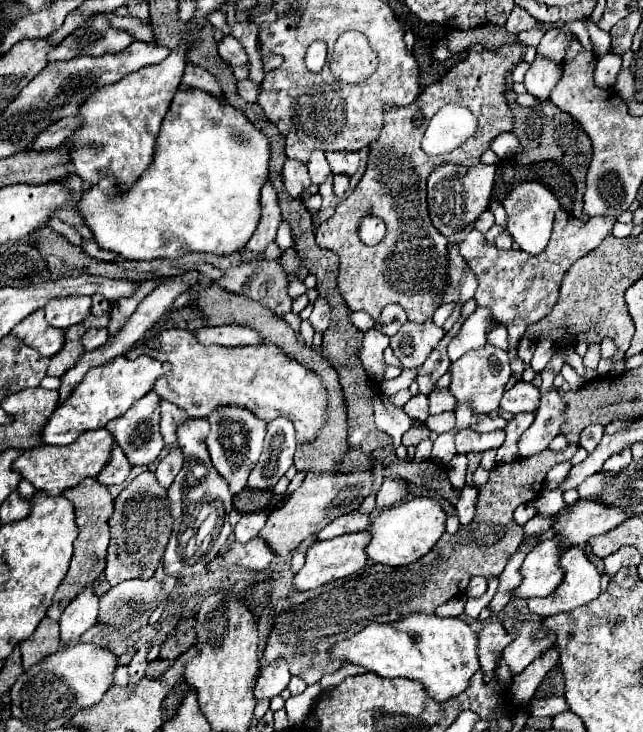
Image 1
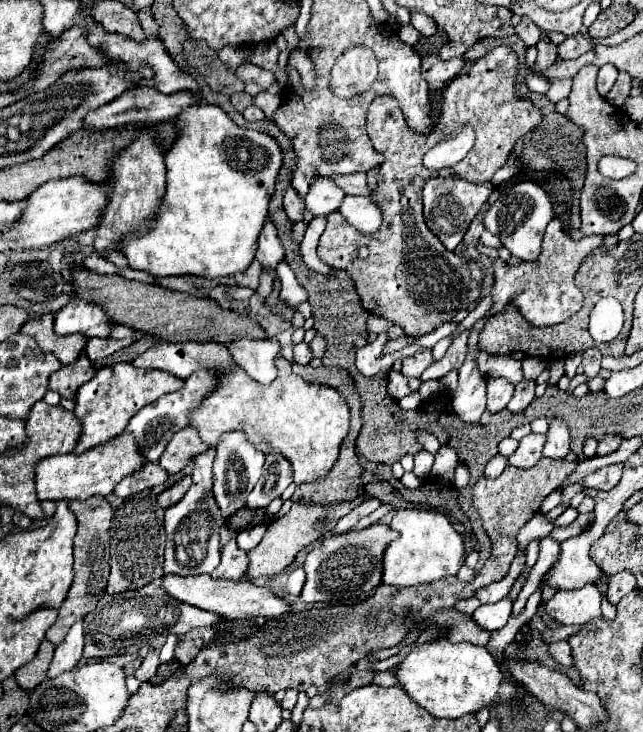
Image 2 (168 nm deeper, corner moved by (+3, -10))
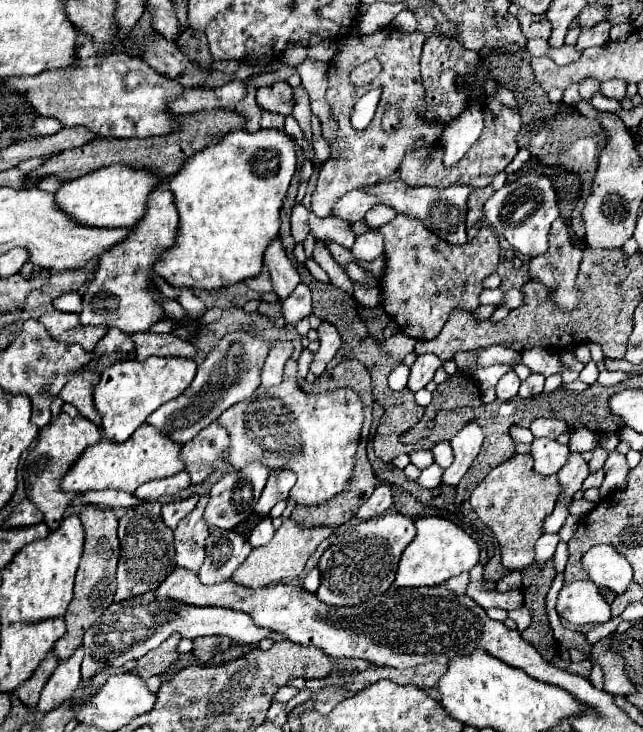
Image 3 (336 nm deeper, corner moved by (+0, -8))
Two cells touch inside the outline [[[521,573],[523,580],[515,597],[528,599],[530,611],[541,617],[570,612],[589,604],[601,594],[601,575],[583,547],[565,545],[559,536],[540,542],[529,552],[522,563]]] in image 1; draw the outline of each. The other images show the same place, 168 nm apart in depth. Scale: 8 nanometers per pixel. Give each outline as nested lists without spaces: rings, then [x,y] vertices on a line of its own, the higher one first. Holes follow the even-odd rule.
[[[555,536],[540,542],[529,552],[521,566],[523,580],[515,597],[530,599],[552,595],[564,579],[560,559],[569,547],[562,538]]]
[[[570,546],[569,550],[561,555],[560,566],[561,569],[564,569],[564,579],[562,579],[556,591],[546,597],[533,597],[528,599],[527,606],[533,614],[541,617],[550,617],[562,612],[570,612],[579,608],[579,606],[589,604],[589,602],[592,602],[592,600],[600,596],[601,575],[585,553],[583,547]]]

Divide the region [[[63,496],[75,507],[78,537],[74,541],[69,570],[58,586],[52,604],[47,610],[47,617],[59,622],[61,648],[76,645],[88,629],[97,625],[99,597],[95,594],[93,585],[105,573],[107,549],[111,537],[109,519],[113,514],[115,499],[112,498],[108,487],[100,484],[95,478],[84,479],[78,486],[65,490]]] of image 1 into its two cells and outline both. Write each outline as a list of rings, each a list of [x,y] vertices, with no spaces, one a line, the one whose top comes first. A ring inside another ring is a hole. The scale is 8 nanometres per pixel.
[[[86,478],[78,486],[70,487],[63,492],[63,496],[72,502],[75,507],[75,521],[78,528],[78,537],[73,545],[73,558],[69,564],[66,577],[62,579],[55,592],[54,599],[47,610],[47,617],[59,622],[66,606],[88,586],[95,585],[96,581],[104,576],[106,568],[107,549],[110,542],[109,519],[112,517],[115,498],[112,498],[108,487],[100,484],[95,478]]]
[[[88,586],[66,606],[59,620],[61,648],[80,642],[81,636],[97,625],[98,612],[99,597],[94,587]]]

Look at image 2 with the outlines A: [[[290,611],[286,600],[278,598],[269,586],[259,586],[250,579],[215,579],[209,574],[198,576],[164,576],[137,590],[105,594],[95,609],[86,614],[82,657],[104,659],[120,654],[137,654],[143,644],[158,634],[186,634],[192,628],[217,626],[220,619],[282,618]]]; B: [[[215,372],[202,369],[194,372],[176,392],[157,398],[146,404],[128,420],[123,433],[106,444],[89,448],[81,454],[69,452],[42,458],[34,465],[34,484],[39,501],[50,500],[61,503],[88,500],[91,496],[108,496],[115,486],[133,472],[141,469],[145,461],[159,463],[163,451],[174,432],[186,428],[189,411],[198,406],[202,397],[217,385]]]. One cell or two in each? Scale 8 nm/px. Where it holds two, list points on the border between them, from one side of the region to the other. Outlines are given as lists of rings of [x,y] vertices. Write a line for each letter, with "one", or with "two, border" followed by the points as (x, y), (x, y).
A: two, border (162, 578), (161, 586), (180, 601), (216, 612), (221, 617)
B: two, border (124, 431), (132, 435), (138, 452), (146, 460)

